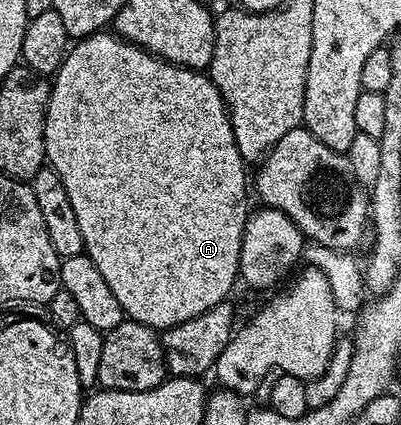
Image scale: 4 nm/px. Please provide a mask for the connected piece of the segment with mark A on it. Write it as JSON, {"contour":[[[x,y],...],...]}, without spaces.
{"contour":[[[108,30],[96,31],[86,39],[76,40],[65,52],[61,68],[51,79],[49,104],[45,110],[45,157],[48,166],[59,173],[63,189],[67,189],[67,197],[79,221],[79,233],[83,233],[84,254],[95,261],[95,269],[103,273],[103,281],[111,285],[115,301],[119,301],[128,318],[154,329],[164,329],[191,321],[191,317],[199,317],[199,313],[207,313],[207,309],[230,298],[229,290],[239,279],[239,249],[243,245],[245,221],[251,214],[251,207],[245,204],[247,164],[235,145],[229,110],[225,108],[219,89],[205,71],[176,67]]]}

